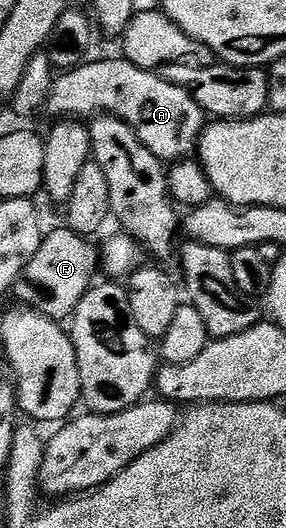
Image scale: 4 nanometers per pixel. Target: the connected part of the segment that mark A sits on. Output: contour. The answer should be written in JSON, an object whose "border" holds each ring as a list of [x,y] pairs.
{"border":[[[124,56],[109,57],[106,61],[90,60],[77,69],[62,72],[53,82],[53,90],[49,93],[49,101],[44,107],[46,114],[50,113],[53,119],[92,119],[98,115],[117,117],[163,163],[176,163],[190,155],[196,154],[197,143],[201,139],[201,133],[207,124],[207,115],[199,107],[199,103],[193,98],[192,92],[175,83],[167,83],[151,69],[140,69],[135,63],[126,61]]]}

